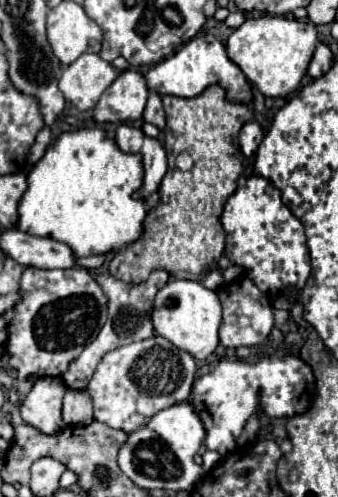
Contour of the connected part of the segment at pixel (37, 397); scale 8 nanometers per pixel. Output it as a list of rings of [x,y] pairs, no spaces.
[[[41,377],[21,403],[21,417],[43,435],[55,435],[65,427],[61,419],[61,399],[67,387],[61,377]]]

